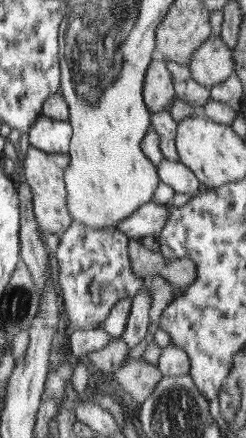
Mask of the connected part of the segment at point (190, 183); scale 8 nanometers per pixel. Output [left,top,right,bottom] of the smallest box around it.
[158,158,204,196]

